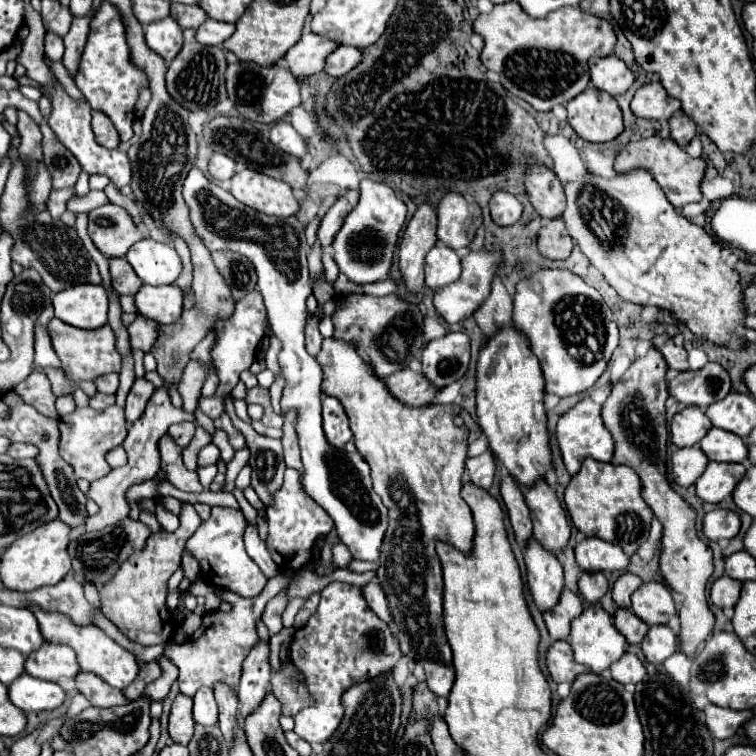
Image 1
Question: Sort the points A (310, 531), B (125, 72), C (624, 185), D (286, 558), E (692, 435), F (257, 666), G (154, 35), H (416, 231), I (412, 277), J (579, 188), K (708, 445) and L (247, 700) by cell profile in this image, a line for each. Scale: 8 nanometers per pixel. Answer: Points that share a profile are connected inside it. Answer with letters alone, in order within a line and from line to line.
A D
B
C J
E
F L
G
H I
K

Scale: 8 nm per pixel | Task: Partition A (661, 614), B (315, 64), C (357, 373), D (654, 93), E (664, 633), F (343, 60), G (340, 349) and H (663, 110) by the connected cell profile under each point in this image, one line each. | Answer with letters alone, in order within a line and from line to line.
A
B
C G
D H
E
F

